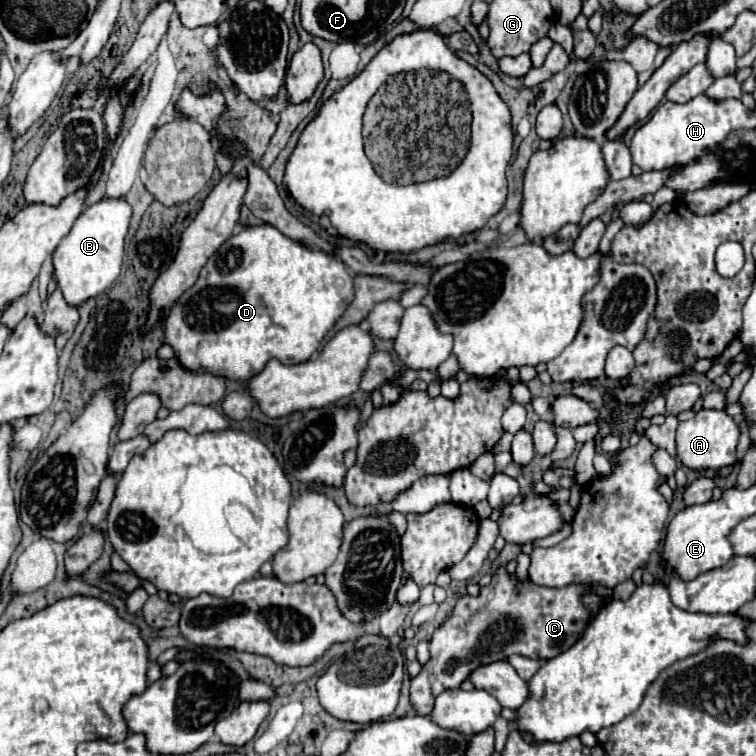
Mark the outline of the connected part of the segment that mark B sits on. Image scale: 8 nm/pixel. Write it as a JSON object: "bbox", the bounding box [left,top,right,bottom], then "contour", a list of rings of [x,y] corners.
{"bbox":[53,196,133,306],"contour":[[[105,196],[99,202],[85,208],[85,212],[77,218],[69,236],[61,240],[61,244],[53,254],[53,266],[59,288],[69,304],[79,306],[87,298],[107,290],[119,278],[131,214],[133,210],[123,196],[121,198]]]}

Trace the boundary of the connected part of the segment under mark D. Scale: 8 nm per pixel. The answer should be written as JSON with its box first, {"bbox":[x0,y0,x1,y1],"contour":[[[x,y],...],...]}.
{"bbox":[165,224,353,382],"contour":[[[271,224],[249,226],[221,244],[201,270],[199,280],[173,304],[165,318],[165,338],[185,368],[247,382],[257,376],[271,358],[277,358],[281,364],[309,360],[351,300],[353,276],[341,260],[317,248],[307,248],[301,242],[289,240]]]}

